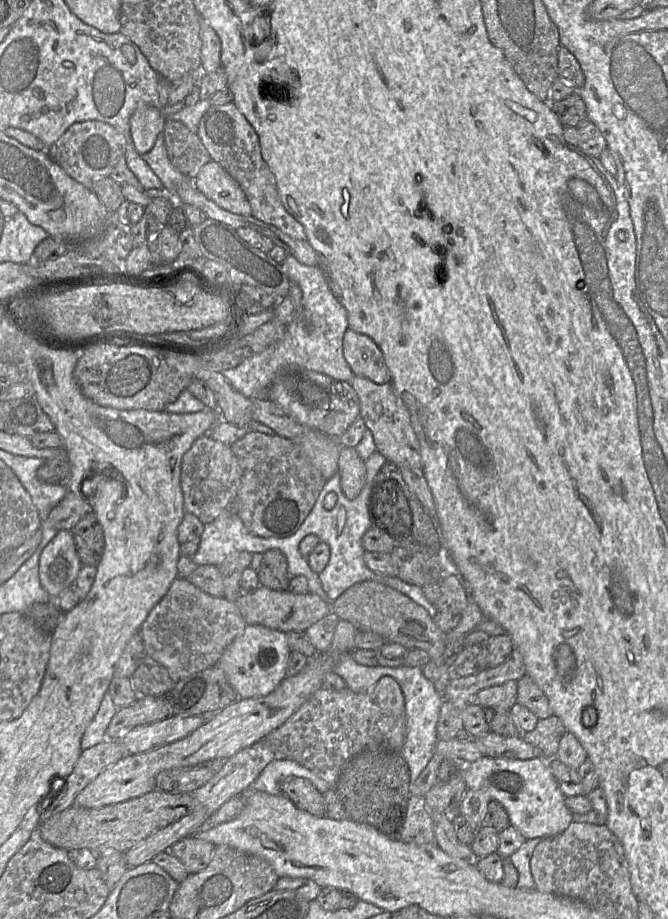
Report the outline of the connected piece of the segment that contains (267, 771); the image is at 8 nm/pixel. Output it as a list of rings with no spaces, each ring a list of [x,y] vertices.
[[[277,758],[264,768],[250,788],[271,795],[281,795],[283,794],[281,781],[288,776],[303,777],[310,780],[322,794],[330,790],[330,786],[323,779],[298,762]]]

